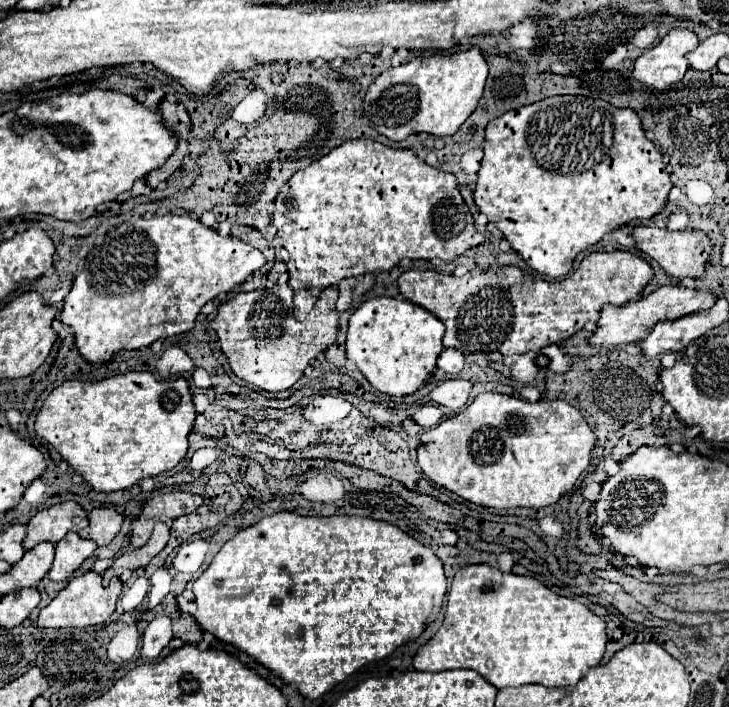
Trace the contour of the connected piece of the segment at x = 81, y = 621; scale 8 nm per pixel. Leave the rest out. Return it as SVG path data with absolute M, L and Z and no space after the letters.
M93 570L83 572L81 576L75 576L69 580L69 584L57 592L57 596L51 600L49 606L45 606L39 612L37 624L41 628L69 628L69 626L95 626L103 624L113 612L115 612L115 600L119 596L119 580L113 578L111 586L101 584L101 576Z

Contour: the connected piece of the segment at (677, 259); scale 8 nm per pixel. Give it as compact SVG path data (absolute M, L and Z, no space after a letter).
M635 226L633 228L633 238L637 242L637 248L651 256L667 276L673 278L699 278L705 270L705 262L711 254L711 240L697 230L683 230L683 232L671 232L665 228L655 228L655 226Z

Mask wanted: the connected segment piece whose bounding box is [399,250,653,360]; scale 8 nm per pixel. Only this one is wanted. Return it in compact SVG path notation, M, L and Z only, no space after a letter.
M613 250L613 252L593 252L585 256L579 262L577 270L573 270L573 274L569 274L563 280L535 278L517 266L503 268L493 266L489 270L469 270L461 278L453 274L439 274L433 270L407 270L399 276L399 290L409 302L429 310L447 326L443 336L445 348L455 348L463 352L465 358L483 354L487 356L487 360L501 360L513 354L525 352L537 354L541 352L541 348L549 344L563 342L565 338L579 332L587 322L597 322L599 312L605 304L621 306L627 300L637 298L651 278L653 268L643 258L625 250Z

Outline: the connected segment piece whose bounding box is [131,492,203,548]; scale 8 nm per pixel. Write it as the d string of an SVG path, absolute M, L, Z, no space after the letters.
M165 492L145 502L139 518L133 522L131 546L141 548L151 538L155 522L165 522L195 512L203 502L203 496L191 492Z

